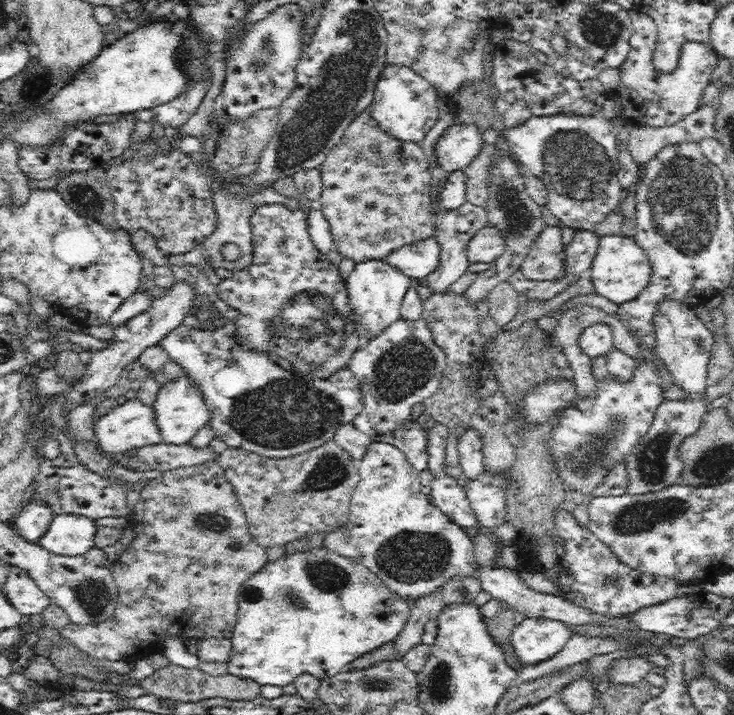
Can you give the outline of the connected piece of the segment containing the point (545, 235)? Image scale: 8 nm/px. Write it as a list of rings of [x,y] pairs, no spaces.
[[[547,226],[540,235],[536,248],[521,266],[521,272],[530,280],[552,280],[562,274],[564,247],[561,244],[560,226]]]

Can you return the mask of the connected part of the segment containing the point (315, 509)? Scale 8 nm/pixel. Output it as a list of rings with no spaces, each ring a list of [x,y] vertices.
[[[333,438],[308,452],[276,459],[227,447],[217,462],[244,512],[248,532],[262,546],[285,546],[313,531],[331,533],[348,521],[359,468]]]

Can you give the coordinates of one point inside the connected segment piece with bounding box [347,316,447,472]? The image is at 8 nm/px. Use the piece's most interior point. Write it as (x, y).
(404, 365)

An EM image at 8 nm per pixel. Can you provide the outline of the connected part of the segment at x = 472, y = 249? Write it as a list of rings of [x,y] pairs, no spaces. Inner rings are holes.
[[[487,224],[486,228],[479,230],[468,244],[466,254],[468,264],[477,262],[491,264],[503,252],[504,242],[502,235]]]

